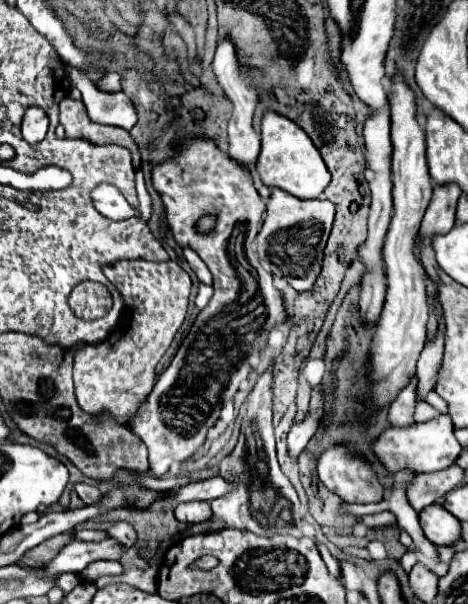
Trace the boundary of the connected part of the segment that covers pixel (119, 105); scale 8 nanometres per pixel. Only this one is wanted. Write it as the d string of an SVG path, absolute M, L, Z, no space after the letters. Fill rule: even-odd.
M65 66L71 82L81 90L83 102L87 106L87 114L93 122L97 124L111 124L119 126L123 130L131 130L137 122L137 110L133 102L123 94L123 92L113 92L113 94L103 94L89 80L85 80L77 70L71 66Z

